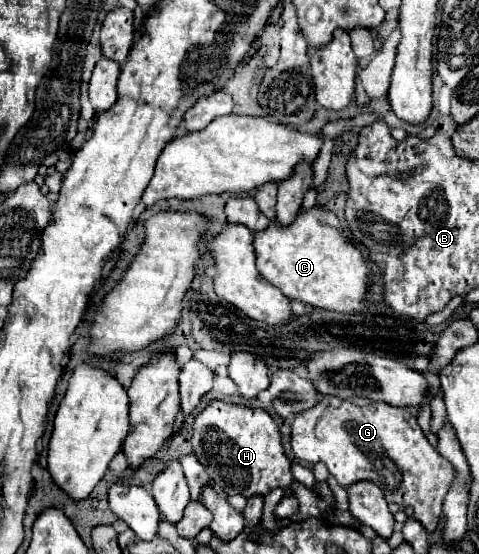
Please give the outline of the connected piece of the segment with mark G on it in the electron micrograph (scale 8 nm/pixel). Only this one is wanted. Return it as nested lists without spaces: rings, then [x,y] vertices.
[[[324,395],[318,405],[314,405],[312,409],[306,409],[306,411],[302,411],[300,415],[294,417],[294,421],[292,421],[292,449],[294,449],[296,457],[300,457],[302,461],[308,461],[308,463],[326,463],[330,475],[334,475],[336,481],[338,481],[342,487],[350,487],[350,485],[356,483],[356,481],[372,481],[372,483],[376,483],[376,485],[382,489],[382,493],[384,493],[384,497],[386,497],[388,503],[396,503],[396,505],[400,505],[400,507],[412,507],[412,509],[414,509],[412,517],[414,517],[416,521],[420,521],[422,527],[428,529],[428,533],[436,531],[438,521],[440,521],[440,515],[442,515],[444,495],[446,495],[446,491],[448,491],[448,487],[450,487],[450,483],[452,483],[452,479],[454,479],[454,467],[450,465],[450,461],[446,461],[446,459],[428,443],[428,439],[424,437],[420,425],[416,423],[416,415],[414,415],[412,411],[402,409],[402,407],[396,409],[396,407],[392,407],[392,405],[386,405],[386,403],[370,403],[370,405],[366,405],[366,407],[358,407],[358,405],[354,405],[354,403],[346,401],[346,399],[332,397],[332,395]]]

